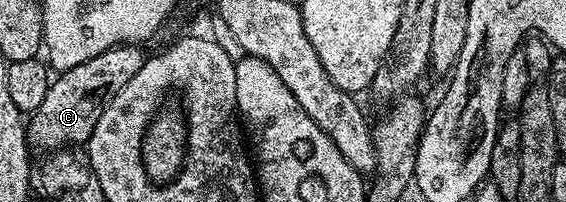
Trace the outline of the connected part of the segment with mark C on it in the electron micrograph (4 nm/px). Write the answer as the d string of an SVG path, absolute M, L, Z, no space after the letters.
M136 45L111 47L106 49L106 53L98 53L98 57L90 57L90 61L82 61L82 65L74 65L74 69L59 72L49 82L48 92L42 105L38 105L38 109L31 112L27 120L26 136L29 144L33 148L41 147L41 152L44 153L87 144L88 138L94 133L94 125L98 125L98 117L102 117L102 109L106 109L106 105L114 101L114 93L118 93L118 89L122 89L122 85L126 85L126 81L130 81L130 77L134 77L138 69L142 69L146 55L140 50L141 48Z

